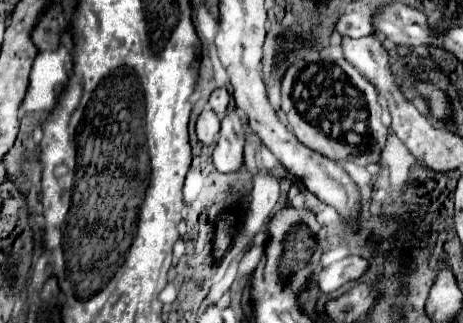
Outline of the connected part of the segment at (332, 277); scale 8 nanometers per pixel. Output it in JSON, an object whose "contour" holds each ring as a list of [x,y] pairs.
{"contour":[[[347,256],[319,272],[319,288],[325,294],[335,292],[339,286],[343,286],[349,280],[357,280],[365,274],[367,260],[361,256]]]}

